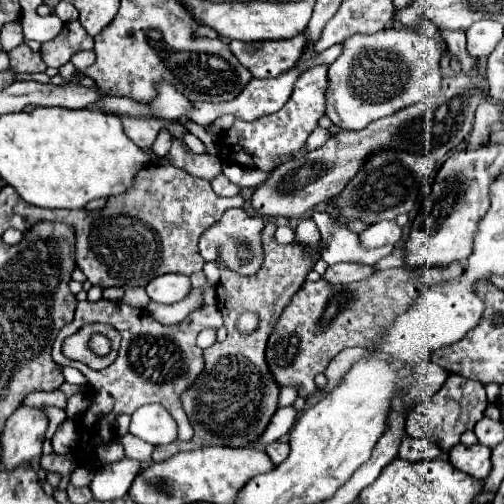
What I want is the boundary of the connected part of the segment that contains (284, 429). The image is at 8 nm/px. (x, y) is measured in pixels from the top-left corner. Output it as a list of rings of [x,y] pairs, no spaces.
[[[285,406],[285,408],[279,408],[273,416],[273,422],[267,426],[265,434],[259,438],[257,444],[269,444],[271,440],[279,440],[281,436],[289,434],[289,430],[293,428],[293,422],[295,422],[295,416],[297,416],[297,410],[295,406]]]

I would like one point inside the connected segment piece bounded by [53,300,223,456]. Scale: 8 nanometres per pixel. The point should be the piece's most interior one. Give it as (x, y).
(157, 362)

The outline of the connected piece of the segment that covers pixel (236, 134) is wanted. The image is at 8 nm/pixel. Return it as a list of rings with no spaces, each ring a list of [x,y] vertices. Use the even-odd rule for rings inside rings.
[[[319,64],[307,70],[297,78],[295,90],[283,110],[269,114],[267,118],[259,118],[257,122],[239,122],[221,138],[219,156],[227,162],[237,162],[245,168],[257,168],[271,172],[275,168],[275,160],[285,154],[299,154],[305,146],[307,136],[317,128],[317,120],[325,114],[325,90],[327,90],[327,66]]]

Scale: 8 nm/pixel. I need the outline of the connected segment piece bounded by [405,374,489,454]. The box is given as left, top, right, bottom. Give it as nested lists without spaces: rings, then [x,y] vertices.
[[[451,374],[447,382],[441,386],[441,390],[429,398],[423,404],[417,404],[407,420],[405,420],[405,432],[411,438],[423,438],[437,448],[441,448],[443,454],[449,454],[449,450],[459,444],[459,438],[465,430],[473,430],[473,426],[483,418],[483,412],[487,408],[487,394],[485,386],[479,382],[471,382],[463,378],[461,374]]]

